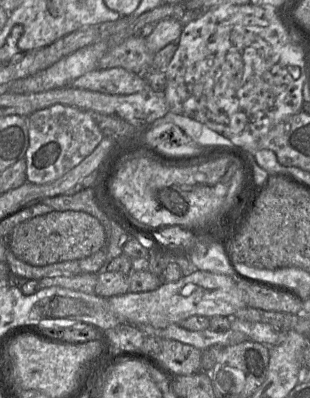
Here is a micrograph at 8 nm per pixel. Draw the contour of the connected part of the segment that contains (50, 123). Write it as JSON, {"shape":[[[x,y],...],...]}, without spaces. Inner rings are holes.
{"shape":[[[56,104],[34,112],[27,120],[26,181],[34,184],[46,184],[61,178],[90,155],[104,137],[89,112],[76,107]]]}

